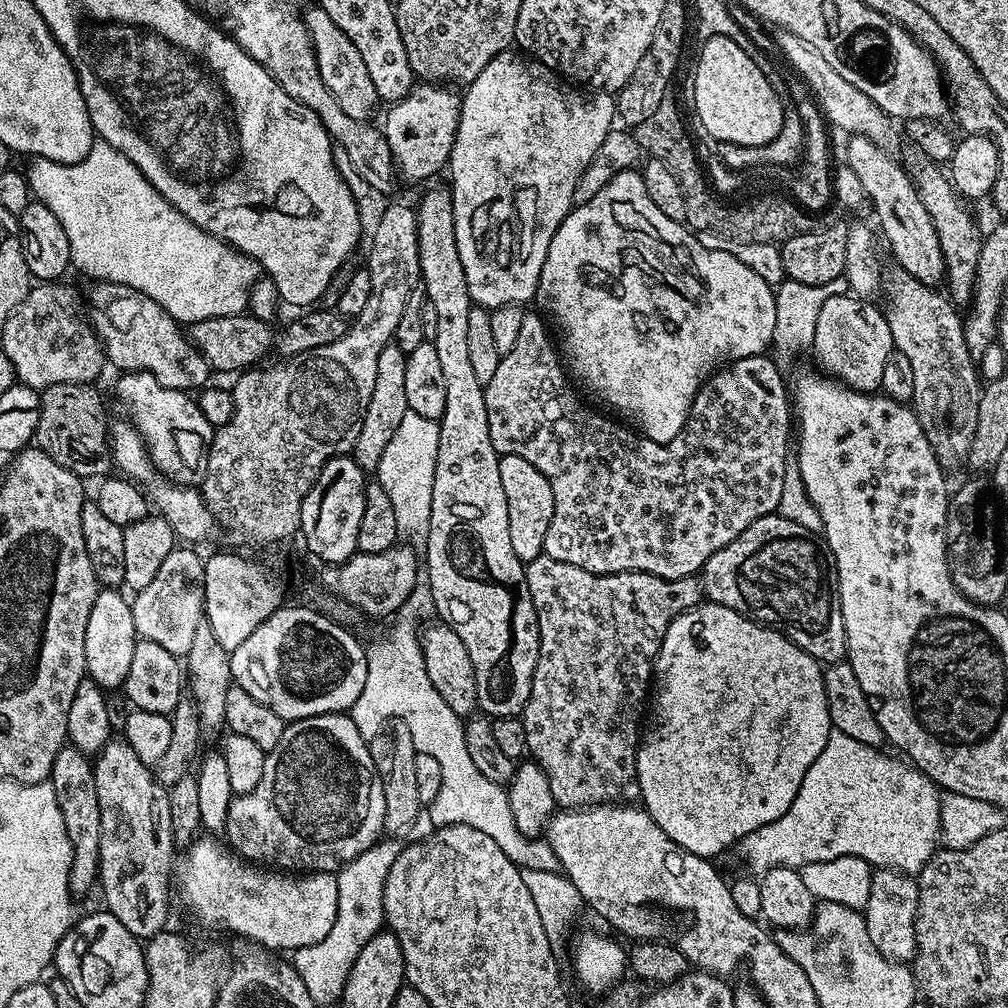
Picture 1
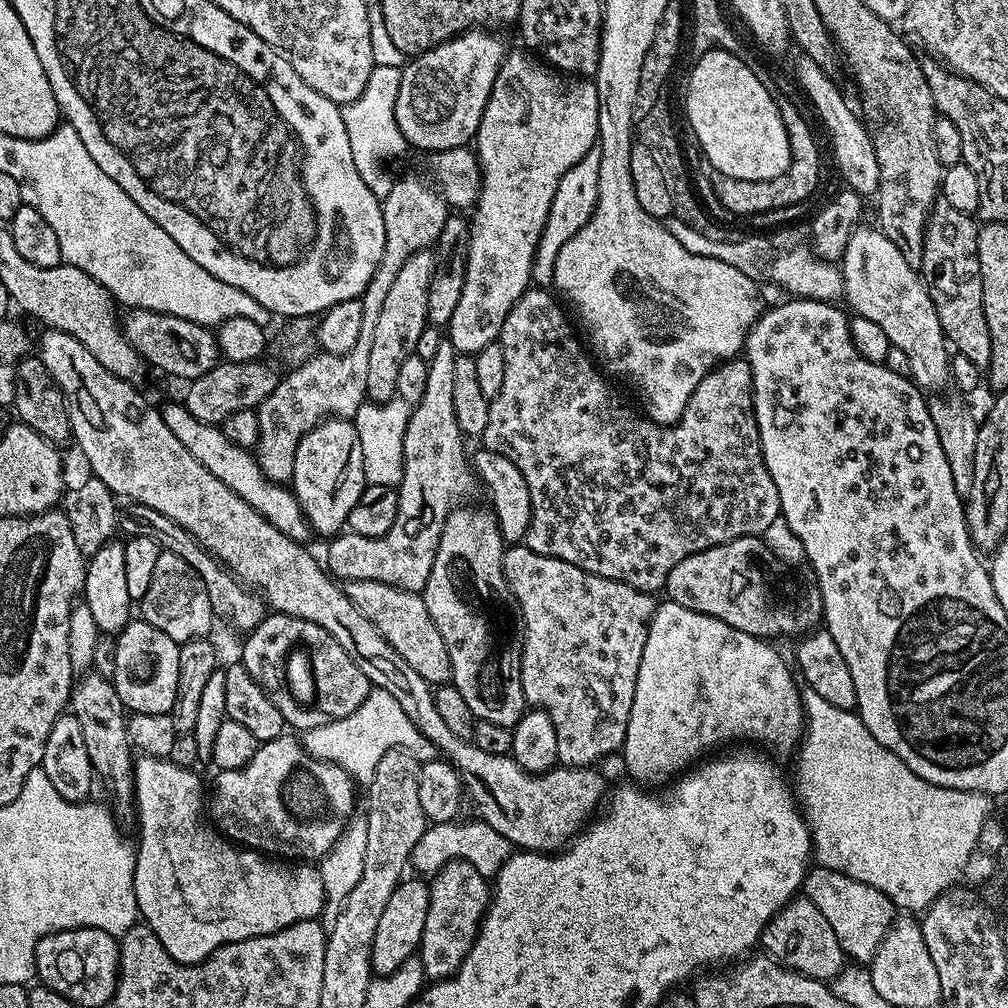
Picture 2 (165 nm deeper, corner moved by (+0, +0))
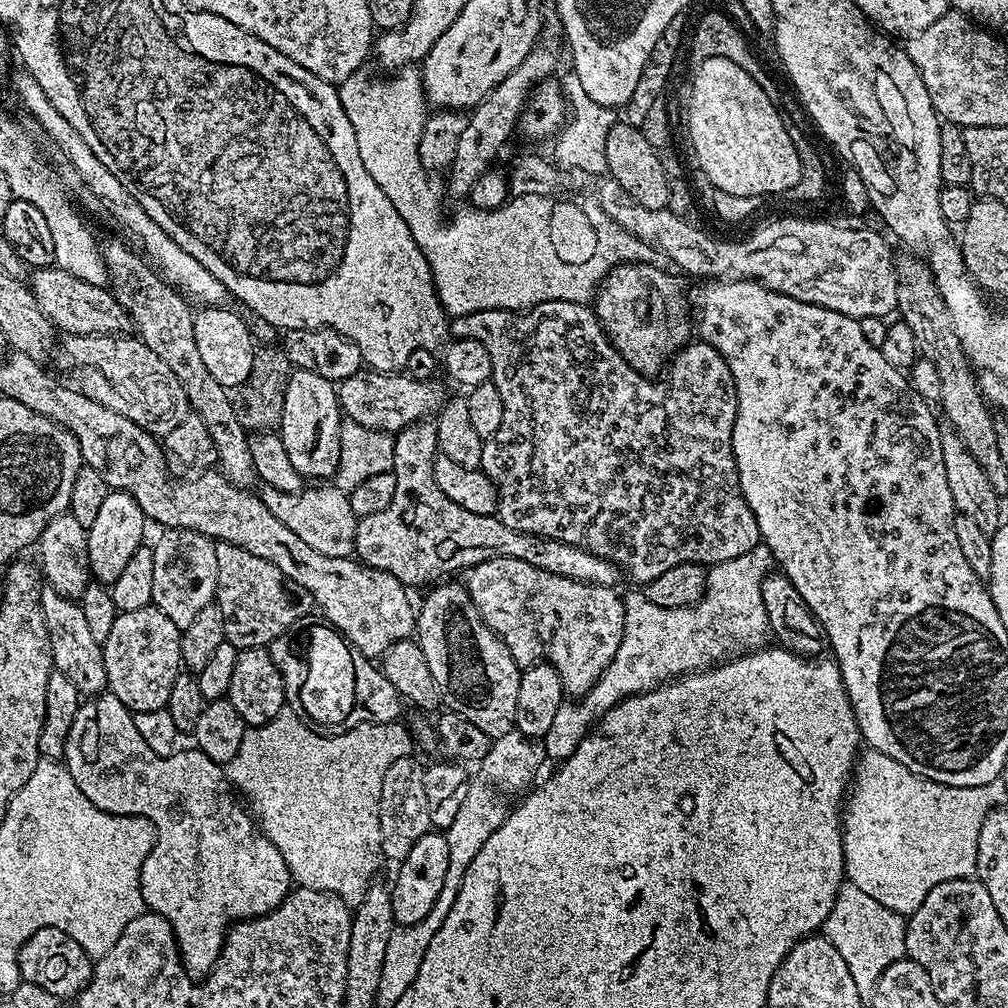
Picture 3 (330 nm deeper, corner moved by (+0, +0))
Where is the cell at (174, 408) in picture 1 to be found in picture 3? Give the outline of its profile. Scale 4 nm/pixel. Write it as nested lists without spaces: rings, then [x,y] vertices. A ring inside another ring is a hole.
[[[267,486],[259,489],[260,501],[267,506],[270,514],[278,522],[286,522],[302,542],[314,546],[321,554],[330,554],[330,558],[351,557],[356,550],[357,517],[350,506],[348,493],[335,486],[329,488],[311,488],[305,486],[298,492],[283,492]]]

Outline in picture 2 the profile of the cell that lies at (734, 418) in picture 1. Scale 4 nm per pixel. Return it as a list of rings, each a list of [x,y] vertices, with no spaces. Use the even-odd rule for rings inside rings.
[[[540,286],[529,287],[528,291],[522,294],[522,298],[514,302],[510,314],[506,314],[506,322],[502,326],[499,339],[502,354],[506,354],[506,375],[502,382],[502,390],[498,390],[498,394],[488,405],[490,418],[486,421],[486,430],[482,437],[483,447],[502,454],[502,458],[510,458],[510,462],[514,462],[514,466],[522,470],[522,478],[526,478],[532,513],[523,543],[538,554],[546,554],[562,562],[570,562],[570,566],[578,566],[595,576],[617,580],[643,592],[656,594],[659,593],[659,588],[661,591],[667,585],[670,570],[674,570],[674,566],[678,566],[682,558],[690,558],[690,554],[743,536],[760,536],[764,533],[770,522],[781,515],[780,499],[778,486],[774,486],[774,478],[770,478],[770,470],[766,470],[766,462],[762,458],[756,416],[752,412],[752,375],[748,361],[743,358],[733,358],[716,365],[706,374],[706,378],[702,378],[702,382],[698,382],[694,394],[690,394],[690,402],[686,410],[682,410],[676,424],[667,426],[656,424],[635,407],[632,409],[630,405],[620,401],[619,394],[604,381],[605,373],[594,363],[581,337],[579,335],[576,337],[572,333],[572,324],[568,321],[567,314],[560,309],[561,301],[551,291],[549,292]]]

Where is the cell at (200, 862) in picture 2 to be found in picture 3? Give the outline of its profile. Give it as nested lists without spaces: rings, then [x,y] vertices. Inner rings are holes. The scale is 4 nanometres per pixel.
[[[105,690],[100,695],[85,699],[81,703],[78,714],[74,714],[74,726],[70,726],[70,738],[66,738],[66,750],[62,760],[70,778],[74,778],[78,790],[82,790],[82,794],[86,794],[86,798],[90,798],[90,802],[94,802],[94,806],[114,815],[141,816],[155,825],[155,844],[150,850],[146,862],[142,862],[140,871],[140,889],[144,907],[149,912],[162,914],[162,918],[166,918],[166,922],[170,922],[172,932],[176,935],[176,949],[180,952],[180,961],[184,963],[184,972],[191,980],[199,982],[212,971],[216,959],[220,956],[220,951],[224,948],[224,941],[228,939],[228,930],[233,924],[238,924],[242,920],[254,920],[258,916],[272,912],[292,891],[294,881],[286,866],[286,858],[282,858],[278,846],[274,846],[274,842],[270,842],[270,838],[264,836],[257,821],[246,811],[245,805],[238,799],[237,793],[228,782],[227,771],[210,758],[206,758],[206,754],[202,754],[200,749],[195,746],[189,746],[185,752],[177,750],[170,756],[154,754],[154,750],[150,750],[150,746],[146,746],[142,734],[138,734],[138,730],[134,727],[132,711],[113,692]]]

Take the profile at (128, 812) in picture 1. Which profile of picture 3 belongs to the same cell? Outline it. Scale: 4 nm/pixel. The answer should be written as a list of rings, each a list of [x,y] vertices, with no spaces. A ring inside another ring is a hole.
[[[49,587],[41,591],[40,601],[42,602],[42,614],[46,618],[46,630],[50,634],[53,669],[66,674],[66,678],[70,678],[70,682],[78,686],[81,697],[91,698],[100,695],[108,687],[104,649],[101,644],[94,642],[81,605],[77,601],[68,600],[55,593]]]

